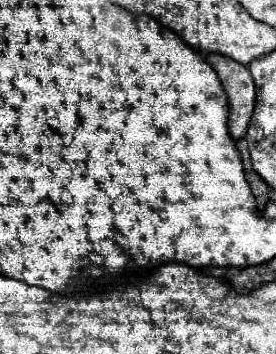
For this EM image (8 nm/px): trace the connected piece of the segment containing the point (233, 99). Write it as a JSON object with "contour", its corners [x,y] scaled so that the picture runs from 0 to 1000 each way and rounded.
{"contour":[[[754,155],[746,167],[768,195],[790,206],[812,257],[826,268],[833,291],[833,381],[841,393],[877,393],[891,381],[920,297],[913,280],[928,280],[920,263],[920,229],[899,206],[899,189],[870,184],[848,167],[826,167],[812,155]]]}

